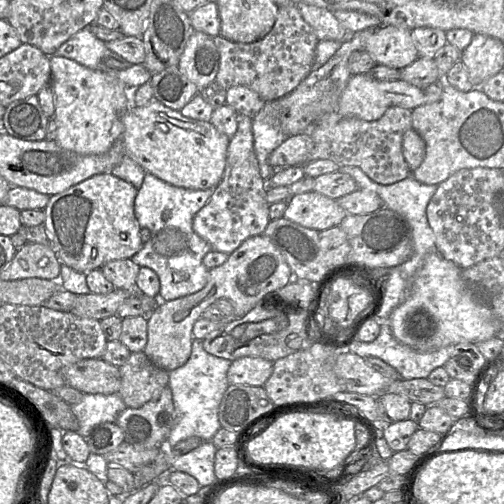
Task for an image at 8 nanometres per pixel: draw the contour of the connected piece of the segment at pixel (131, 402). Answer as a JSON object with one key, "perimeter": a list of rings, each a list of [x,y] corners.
{"perimeter":[[[144,352],[131,353],[129,359],[119,368],[119,371],[121,381],[118,394],[125,403],[126,408],[141,407],[169,385],[169,372],[153,364]]]}

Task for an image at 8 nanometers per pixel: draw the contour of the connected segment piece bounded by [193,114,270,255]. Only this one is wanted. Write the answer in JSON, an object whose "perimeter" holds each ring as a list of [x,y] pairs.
{"perimeter":[[[238,114],[237,122],[237,131],[229,142],[222,179],[193,219],[193,230],[210,244],[212,250],[228,255],[246,239],[263,234],[270,222],[270,204],[266,200],[267,182],[261,177],[254,151],[252,118]]]}

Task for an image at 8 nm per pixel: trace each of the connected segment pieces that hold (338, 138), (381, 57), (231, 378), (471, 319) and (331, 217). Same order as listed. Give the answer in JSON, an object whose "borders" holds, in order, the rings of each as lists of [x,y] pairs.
{"borders":[[[[392,106],[376,121],[342,118],[334,125],[314,124],[308,133],[314,142],[306,162],[329,159],[339,166],[359,167],[372,181],[390,185],[409,176],[411,171],[402,153],[403,134],[412,129],[412,110]]],[[[397,26],[375,28],[363,49],[376,64],[396,69],[402,69],[419,58],[411,30]]],[[[242,357],[232,361],[227,379],[229,385],[263,387],[273,373],[273,362],[259,357]]],[[[437,251],[425,257],[406,299],[390,315],[390,326],[398,341],[419,352],[433,352],[448,345],[478,343],[498,335],[500,320],[464,282],[462,270]]],[[[310,191],[290,197],[284,218],[320,232],[339,226],[346,215],[336,200]]]]}

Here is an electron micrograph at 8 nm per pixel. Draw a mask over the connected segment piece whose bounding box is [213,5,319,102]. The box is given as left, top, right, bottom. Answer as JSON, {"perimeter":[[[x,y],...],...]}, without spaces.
{"perimeter":[[[295,5],[278,7],[272,29],[260,40],[239,43],[218,34],[213,41],[220,55],[214,81],[224,89],[246,86],[265,102],[289,94],[314,69],[315,49],[319,42]]]}

